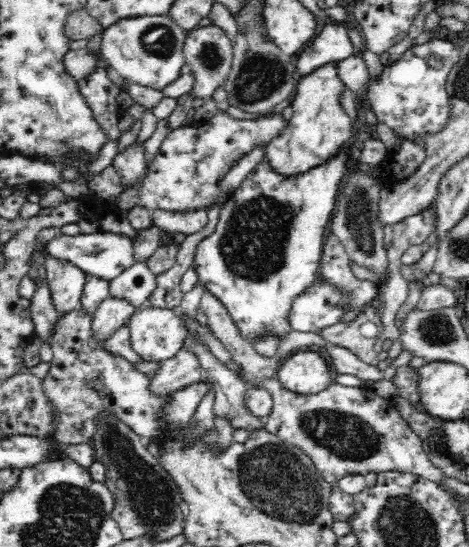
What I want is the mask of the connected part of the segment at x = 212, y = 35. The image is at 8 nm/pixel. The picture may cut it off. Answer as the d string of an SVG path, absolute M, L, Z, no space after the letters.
M216 25L198 27L187 33L183 44L184 67L181 68L181 75L192 76L192 89L186 94L190 99L210 100L218 90L224 90L233 65L233 43L234 39L228 38L226 32Z

